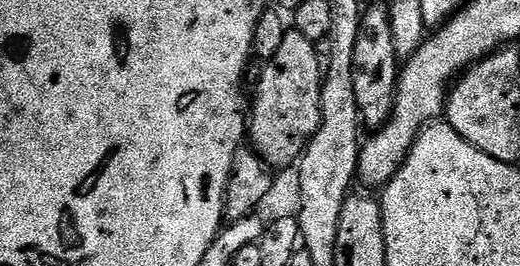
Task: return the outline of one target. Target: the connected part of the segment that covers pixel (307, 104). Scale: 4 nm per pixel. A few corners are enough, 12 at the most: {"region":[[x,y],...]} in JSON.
{"region":[[283,32],[251,97],[247,137],[274,170],[321,125],[323,57]]}

